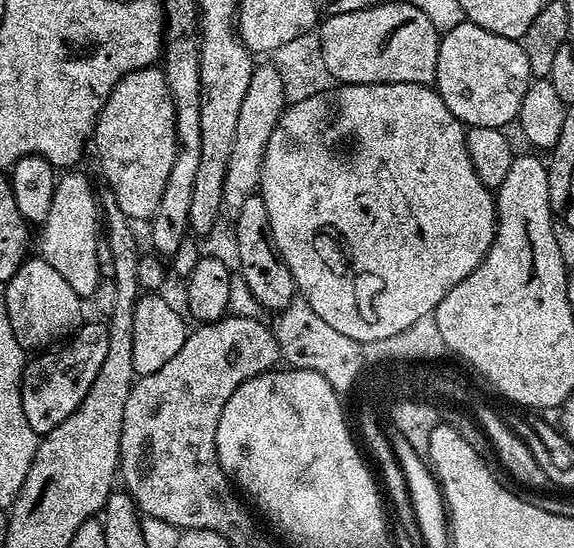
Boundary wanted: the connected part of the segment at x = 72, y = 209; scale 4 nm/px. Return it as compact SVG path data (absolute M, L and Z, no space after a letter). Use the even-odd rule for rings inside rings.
M71 169L58 176L55 185L55 192L53 193L53 203L49 205L49 213L41 224L41 230L43 230L43 236L41 236L39 239L39 247L41 249L39 251L41 252L42 259L47 261L49 265L53 266L54 269L57 269L58 273L61 273L61 275L65 277L66 284L73 289L75 294L79 295L80 297L89 297L92 295L97 289L97 285L99 284L99 280L101 278L97 269L97 245L101 240L101 207L97 202L97 195L95 199L95 191L93 188L91 188L91 179L89 176L82 175L82 173L79 172L79 169Z

